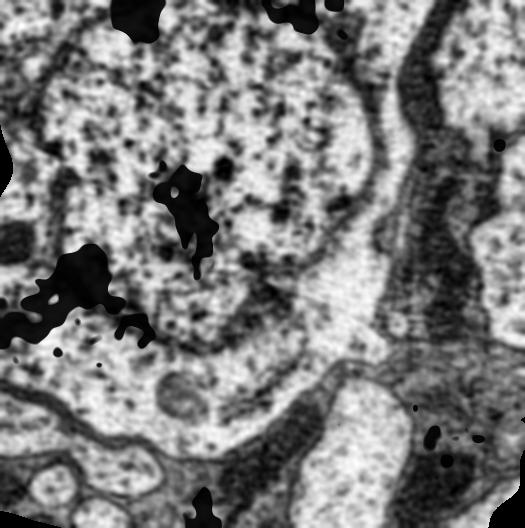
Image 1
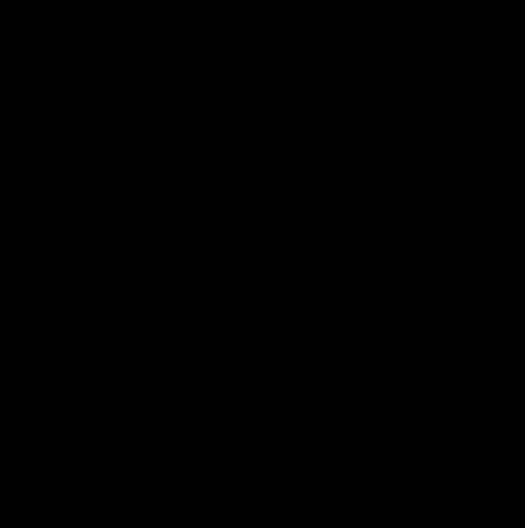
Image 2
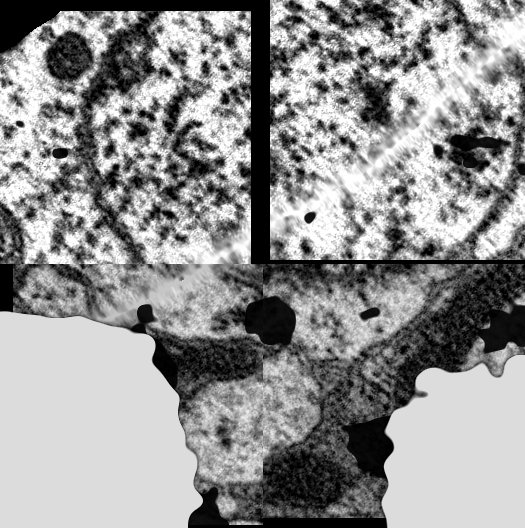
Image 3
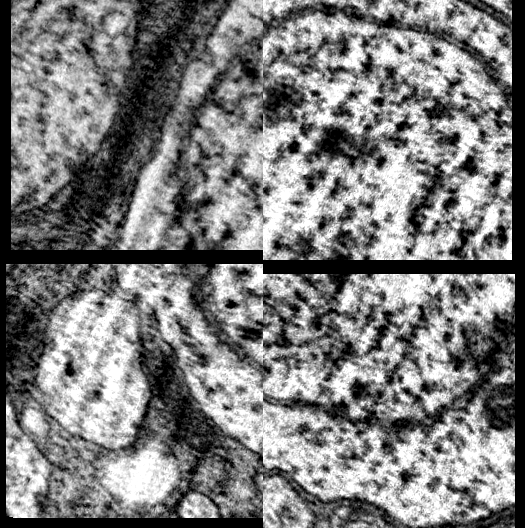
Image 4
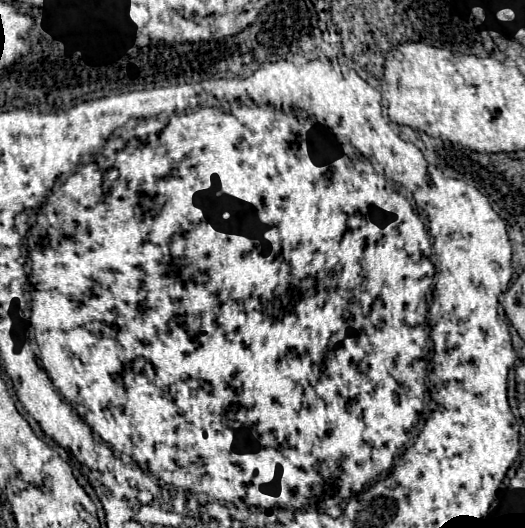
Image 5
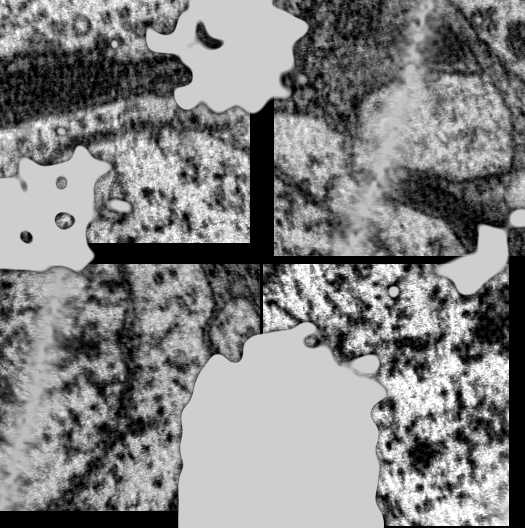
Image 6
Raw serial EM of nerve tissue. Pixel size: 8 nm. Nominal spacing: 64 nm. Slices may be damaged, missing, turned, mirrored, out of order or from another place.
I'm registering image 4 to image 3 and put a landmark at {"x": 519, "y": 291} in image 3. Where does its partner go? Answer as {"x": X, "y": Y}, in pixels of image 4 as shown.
{"x": 128, "y": 71}

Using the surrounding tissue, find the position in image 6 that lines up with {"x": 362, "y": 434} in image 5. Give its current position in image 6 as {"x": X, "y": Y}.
{"x": 44, "y": 449}

